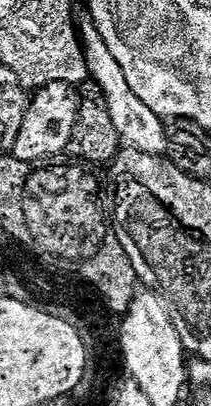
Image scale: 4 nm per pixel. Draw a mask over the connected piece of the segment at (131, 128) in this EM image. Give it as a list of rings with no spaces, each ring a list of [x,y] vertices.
[[[90,19],[80,20],[77,25],[83,54],[87,60],[87,71],[90,80],[96,81],[109,103],[109,115],[113,115],[113,127],[117,127],[119,140],[128,149],[145,151],[146,153],[166,154],[169,149],[169,129],[164,118],[158,117],[137,95],[133,95],[133,87],[129,87],[129,79],[125,79],[125,71],[121,71],[121,63],[113,59],[109,47],[105,47],[105,39],[97,31],[95,22]]]

